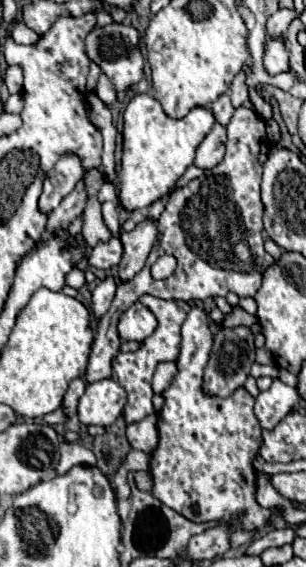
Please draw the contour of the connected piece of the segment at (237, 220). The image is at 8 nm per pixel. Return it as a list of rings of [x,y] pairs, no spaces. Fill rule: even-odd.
[[[238,107],[232,121],[228,123],[228,143],[226,143],[226,155],[224,159],[210,171],[204,171],[202,177],[192,179],[188,185],[178,187],[170,193],[170,201],[166,209],[162,211],[158,219],[158,247],[152,249],[144,269],[130,281],[120,283],[116,297],[110,305],[110,311],[98,321],[96,325],[96,339],[92,343],[88,369],[86,369],[86,381],[94,383],[102,379],[112,377],[112,361],[120,351],[120,335],[118,335],[118,319],[120,315],[132,307],[140,295],[154,295],[160,299],[176,299],[176,301],[204,301],[208,297],[226,295],[228,291],[234,291],[238,297],[254,297],[258,287],[262,285],[262,271],[264,271],[264,239],[262,239],[262,201],[260,201],[260,181],[262,181],[262,167],[266,163],[266,155],[270,153],[270,141],[266,137],[266,125],[264,119],[248,109]],[[160,255],[174,255],[178,261],[176,271],[162,281],[152,279],[150,265]]]

